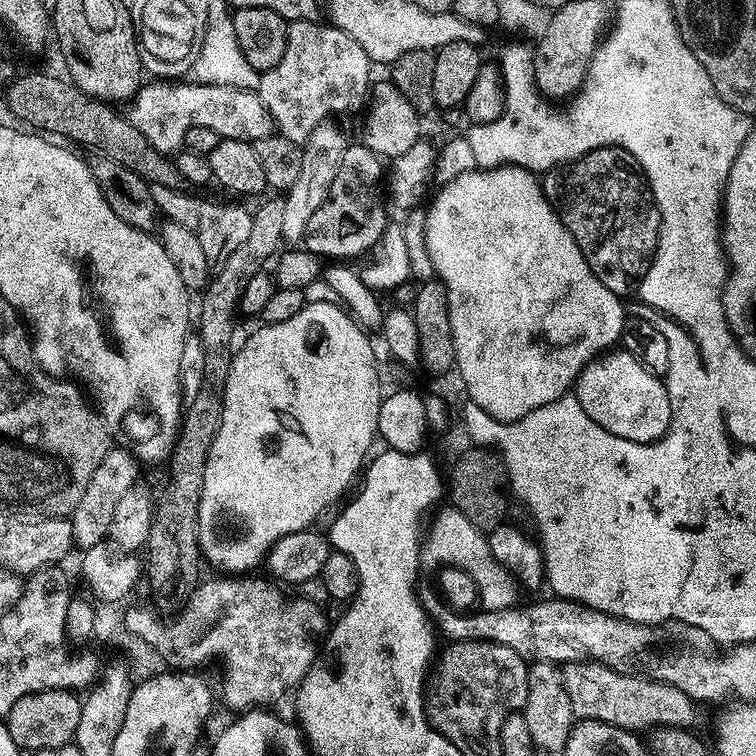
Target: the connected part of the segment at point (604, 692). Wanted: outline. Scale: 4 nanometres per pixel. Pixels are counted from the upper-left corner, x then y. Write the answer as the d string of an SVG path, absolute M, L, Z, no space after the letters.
M578 660L563 665L566 694L570 694L576 720L597 720L637 734L653 728L688 728L694 701L682 690L643 674L616 672L595 660Z

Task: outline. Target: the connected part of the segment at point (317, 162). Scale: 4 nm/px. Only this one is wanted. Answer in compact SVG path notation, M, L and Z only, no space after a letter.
M323 122L310 130L302 145L302 167L298 169L298 179L294 186L283 193L282 234L285 241L303 241L310 217L314 215L314 210L318 210L318 206L322 206L322 202L326 202L330 186L334 186L334 174L342 162L342 154L346 154L350 137L338 125L330 123L334 122Z

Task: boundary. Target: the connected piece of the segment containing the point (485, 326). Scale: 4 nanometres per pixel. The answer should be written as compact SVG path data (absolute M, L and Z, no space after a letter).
M517 166L486 167L461 172L453 175L451 179L452 181L437 194L436 201L429 206L428 214L426 213L423 219L426 250L429 252L430 262L433 263L435 279L442 281L448 295L450 330L454 334L454 350L456 351L455 371L460 372L460 380L468 391L467 399L471 403L486 410L486 414L490 414L495 420L505 422L521 420L526 414L569 395L585 366L615 345L612 343L624 332L625 301L610 290L606 290L598 274L594 274L574 234L570 234L570 230L556 211L556 205L544 193L544 185L538 179L537 173Z

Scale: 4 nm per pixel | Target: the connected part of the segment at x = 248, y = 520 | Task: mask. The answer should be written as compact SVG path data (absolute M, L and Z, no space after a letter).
M331 299L323 300L322 302L314 302L313 304L305 304L302 310L298 310L298 314L294 314L294 318L286 318L286 322L274 322L273 324L261 323L260 329L245 342L244 345L235 349L232 357L232 365L229 370L229 377L226 378L226 384L224 388L224 399L221 406L221 420L219 426L217 426L217 433L213 436L212 445L208 450L208 457L205 460L205 470L202 474L202 486L201 496L198 502L197 508L197 546L200 549L201 557L206 561L209 560L214 567L217 568L217 573L220 574L248 574L251 568L256 568L265 563L266 557L270 552L271 548L274 547L275 543L279 539L283 538L284 535L294 534L295 531L302 531L304 529L311 529L316 523L315 520L347 490L348 487L353 487L354 481L361 475L362 469L365 467L366 461L368 460L367 451L370 447L372 439L378 436L376 427L378 426L378 410L380 409L380 402L382 399L382 391L380 392L380 372L376 369L376 352L372 349L372 344L368 341L370 338L369 333L363 330L360 325L357 324L356 320L339 303L333 302Z

